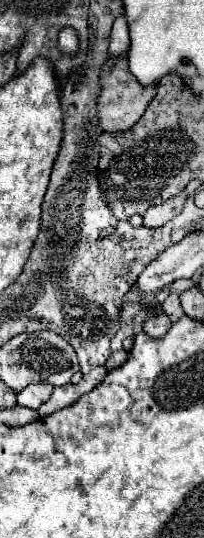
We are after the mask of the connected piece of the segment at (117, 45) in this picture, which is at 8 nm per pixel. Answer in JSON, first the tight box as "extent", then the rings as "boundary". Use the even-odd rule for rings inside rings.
{"extent":[108,16,130,60],"boundary":[[[118,16],[110,34],[110,46],[108,46],[110,60],[116,60],[116,56],[124,56],[128,50],[128,44],[130,44],[130,36],[126,28],[126,18]]]}

